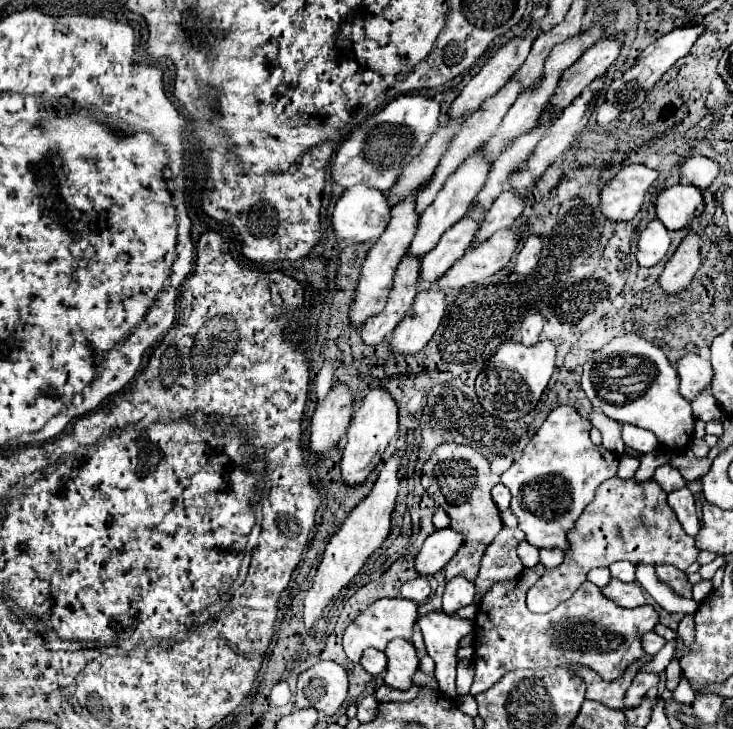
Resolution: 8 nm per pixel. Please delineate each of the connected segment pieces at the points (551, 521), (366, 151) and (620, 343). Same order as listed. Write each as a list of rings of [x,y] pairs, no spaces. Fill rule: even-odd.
[[[574,407],[554,409],[538,433],[532,437],[524,453],[500,477],[512,493],[510,511],[518,519],[518,527],[526,533],[526,541],[540,549],[560,549],[568,553],[568,529],[582,515],[584,507],[594,499],[596,487],[614,477],[618,457],[590,441],[592,423],[582,419]]]
[[[400,95],[390,101],[380,113],[368,117],[358,125],[350,137],[338,147],[330,173],[332,179],[342,187],[350,189],[358,183],[374,187],[386,193],[402,173],[402,169],[422,151],[432,133],[438,129],[440,103],[424,95]]]
[[[622,335],[612,339],[604,349],[596,351],[584,365],[582,373],[582,389],[586,391],[588,399],[596,409],[602,409],[610,419],[622,419],[622,423],[640,425],[648,431],[652,431],[658,437],[660,447],[664,447],[670,453],[676,453],[680,449],[686,449],[692,441],[692,429],[694,429],[694,415],[690,403],[680,395],[678,391],[678,373],[668,363],[666,355],[660,351],[660,347],[654,347],[650,341],[646,341],[640,335]]]

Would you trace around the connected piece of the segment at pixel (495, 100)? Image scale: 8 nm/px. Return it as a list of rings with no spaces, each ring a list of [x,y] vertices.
[[[508,81],[494,97],[490,97],[488,101],[484,101],[484,105],[464,121],[460,133],[456,133],[456,137],[452,137],[450,147],[448,147],[446,153],[442,155],[442,159],[440,159],[440,163],[438,163],[438,167],[436,167],[432,179],[426,183],[426,187],[422,187],[422,189],[416,193],[416,215],[420,215],[420,213],[434,201],[434,197],[436,197],[436,193],[442,189],[444,181],[464,163],[464,159],[466,159],[468,155],[472,155],[478,147],[482,147],[484,141],[488,141],[488,137],[490,137],[490,135],[494,133],[494,129],[500,125],[500,121],[502,121],[502,117],[506,115],[506,111],[512,107],[512,101],[516,101],[518,93],[520,93],[520,85],[518,85],[516,81]]]

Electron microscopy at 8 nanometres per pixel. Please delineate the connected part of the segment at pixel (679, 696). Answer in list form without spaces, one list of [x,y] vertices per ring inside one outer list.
[[[682,672],[680,682],[677,688],[673,691],[673,699],[681,703],[692,704],[695,698],[695,693]]]

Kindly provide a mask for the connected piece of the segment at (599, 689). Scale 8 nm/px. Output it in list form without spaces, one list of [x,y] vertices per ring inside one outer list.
[[[648,655],[648,657],[642,659],[640,663],[632,665],[632,667],[624,673],[624,677],[620,677],[620,679],[616,679],[616,681],[604,681],[598,673],[592,673],[592,669],[584,669],[582,665],[574,665],[572,671],[574,671],[578,677],[582,677],[584,683],[586,683],[586,699],[598,701],[598,703],[602,703],[602,705],[606,705],[606,707],[620,709],[620,707],[622,707],[624,693],[626,693],[626,689],[630,687],[634,675],[636,675],[638,669],[640,669],[646,661],[650,661],[650,659],[652,659],[652,657]]]

